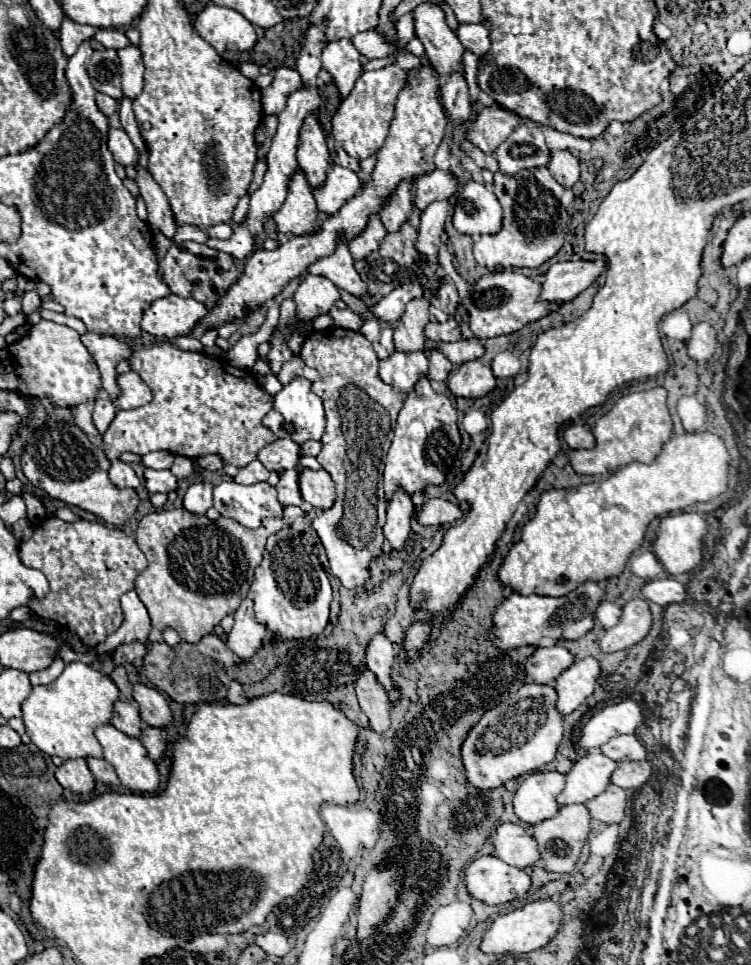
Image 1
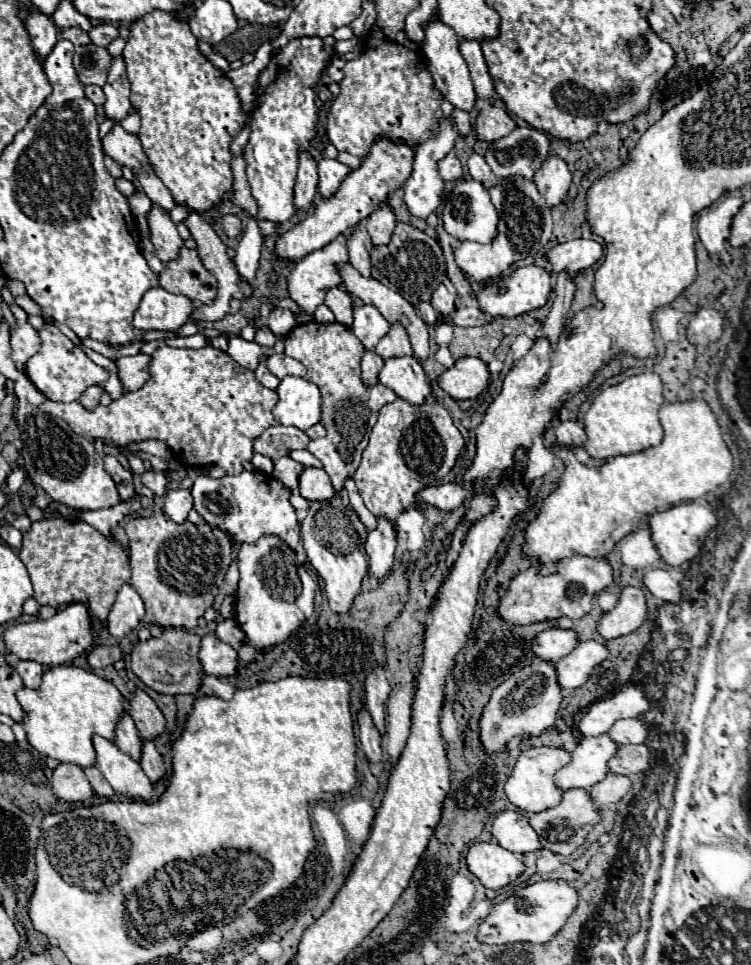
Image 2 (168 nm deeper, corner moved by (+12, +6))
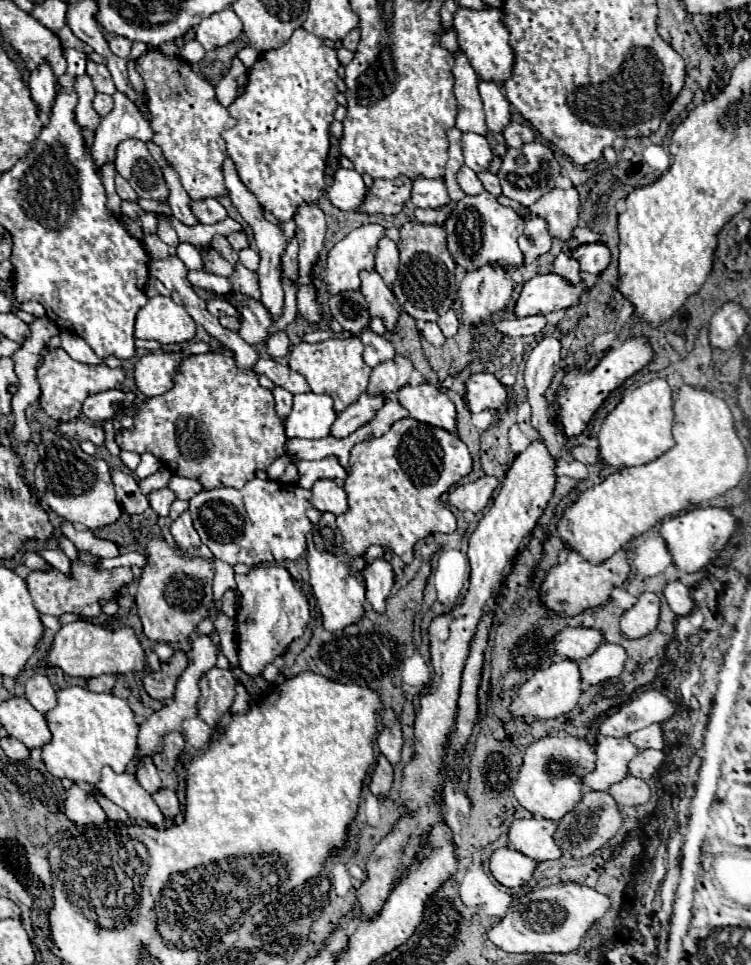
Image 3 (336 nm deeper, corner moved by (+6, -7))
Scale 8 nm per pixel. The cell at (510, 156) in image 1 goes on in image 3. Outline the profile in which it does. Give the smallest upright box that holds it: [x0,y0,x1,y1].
[498,142,560,206]

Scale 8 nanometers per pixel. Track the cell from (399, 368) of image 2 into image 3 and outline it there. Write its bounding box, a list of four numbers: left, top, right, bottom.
[394,384,456,434]

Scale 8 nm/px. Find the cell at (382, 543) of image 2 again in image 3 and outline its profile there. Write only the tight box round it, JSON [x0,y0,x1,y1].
[364,558,394,614]

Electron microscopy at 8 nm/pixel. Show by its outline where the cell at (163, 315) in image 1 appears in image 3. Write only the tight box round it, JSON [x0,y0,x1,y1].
[134,296,196,344]

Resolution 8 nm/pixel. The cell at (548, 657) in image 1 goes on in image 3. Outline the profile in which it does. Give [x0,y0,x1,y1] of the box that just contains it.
[554,628,604,662]

